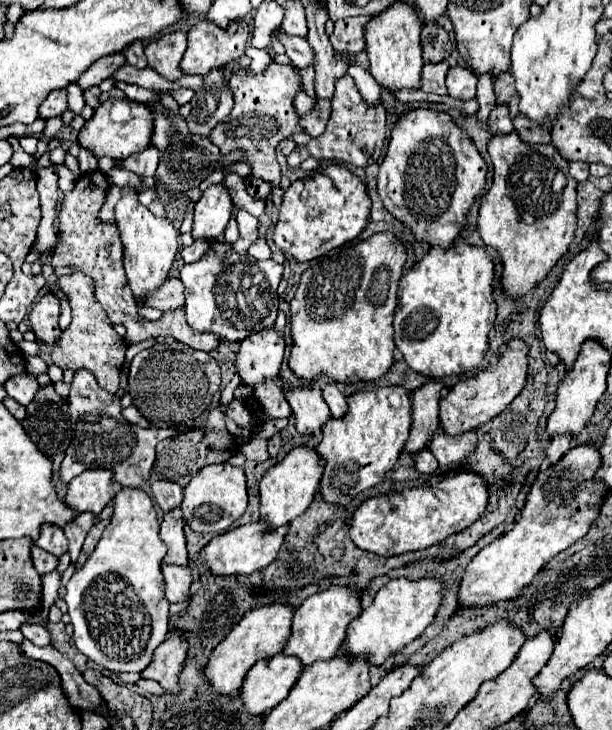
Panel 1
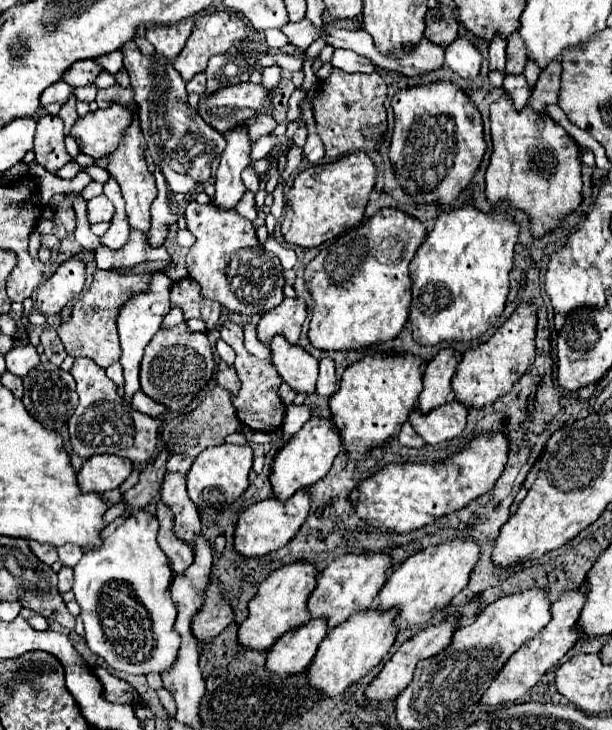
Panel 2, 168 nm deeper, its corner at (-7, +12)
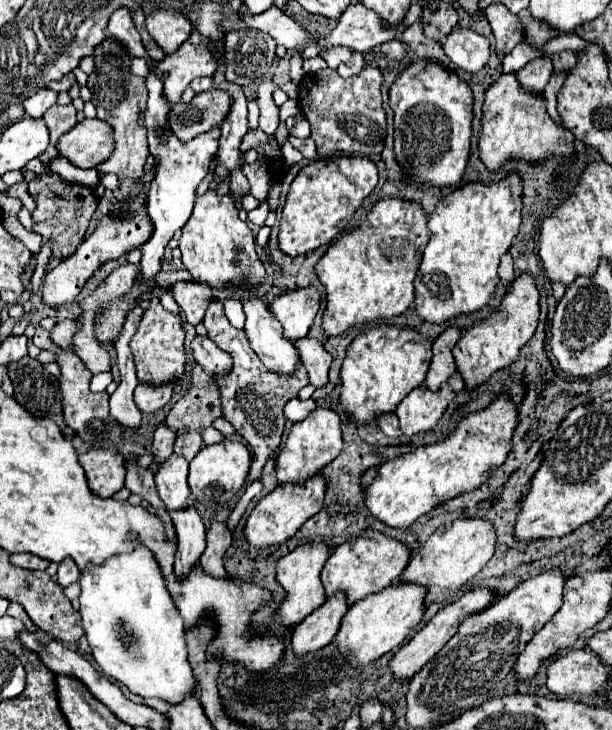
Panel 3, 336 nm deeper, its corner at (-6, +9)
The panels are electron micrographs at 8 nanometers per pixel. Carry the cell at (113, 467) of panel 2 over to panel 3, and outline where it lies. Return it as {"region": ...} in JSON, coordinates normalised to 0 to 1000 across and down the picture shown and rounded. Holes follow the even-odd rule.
{"region":[[[147,615],[127,629],[150,675],[160,681],[183,681],[203,664],[203,626],[190,615]]]}

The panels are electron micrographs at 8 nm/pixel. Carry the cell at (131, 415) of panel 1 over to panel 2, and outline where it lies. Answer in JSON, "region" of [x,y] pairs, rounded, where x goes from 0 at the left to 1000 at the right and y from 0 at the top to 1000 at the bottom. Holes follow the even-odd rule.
{"region":[[[221,537],[221,542],[214,545],[214,553],[217,559],[224,559],[227,564],[240,567],[240,570],[250,570],[250,573],[260,573],[266,564],[270,564],[270,556],[266,553],[257,553],[253,548],[247,548],[243,542],[237,542],[237,537]]]}

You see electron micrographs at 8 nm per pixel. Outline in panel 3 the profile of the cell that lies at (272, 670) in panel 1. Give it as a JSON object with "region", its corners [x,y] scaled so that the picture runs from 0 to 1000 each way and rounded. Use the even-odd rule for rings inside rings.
{"region":[[[552,810],[552,815],[539,815],[526,832],[510,837],[507,845],[480,859],[477,889],[487,897],[500,897],[536,884],[549,873],[565,837],[565,815],[559,815],[559,810]]]}

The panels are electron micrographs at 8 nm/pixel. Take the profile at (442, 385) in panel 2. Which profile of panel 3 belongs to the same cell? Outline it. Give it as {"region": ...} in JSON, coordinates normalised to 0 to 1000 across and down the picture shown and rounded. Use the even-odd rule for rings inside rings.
{"region":[[[735,445],[712,467],[706,475],[706,495],[703,495],[703,505],[696,511],[696,530],[703,536],[716,536],[716,530],[722,525],[729,525],[729,519],[745,508],[745,497],[742,497],[742,486],[739,478],[745,473],[745,467],[752,464],[752,451],[745,445]]]}

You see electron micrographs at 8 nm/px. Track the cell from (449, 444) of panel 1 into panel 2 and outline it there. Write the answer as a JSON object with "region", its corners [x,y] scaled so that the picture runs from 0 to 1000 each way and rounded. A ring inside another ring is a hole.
{"region":[[[747,548],[730,551],[711,562],[704,562],[698,570],[688,570],[685,564],[672,564],[668,578],[675,581],[675,586],[691,597],[691,603],[698,608],[721,608],[721,605],[734,605],[747,597],[753,597],[753,592],[760,589],[763,581],[763,567],[766,562],[750,553]]]}

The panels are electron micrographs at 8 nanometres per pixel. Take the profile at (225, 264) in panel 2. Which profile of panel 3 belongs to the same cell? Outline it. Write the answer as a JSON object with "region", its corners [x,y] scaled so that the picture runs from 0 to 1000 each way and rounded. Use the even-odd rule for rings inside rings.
{"region":[[[340,259],[333,267],[320,270],[314,297],[297,311],[294,327],[297,360],[320,385],[356,396],[376,388],[395,393],[422,393],[435,385],[435,368],[415,338],[418,330],[412,316],[399,303],[389,300],[389,286],[376,264],[356,267],[350,259]]]}

